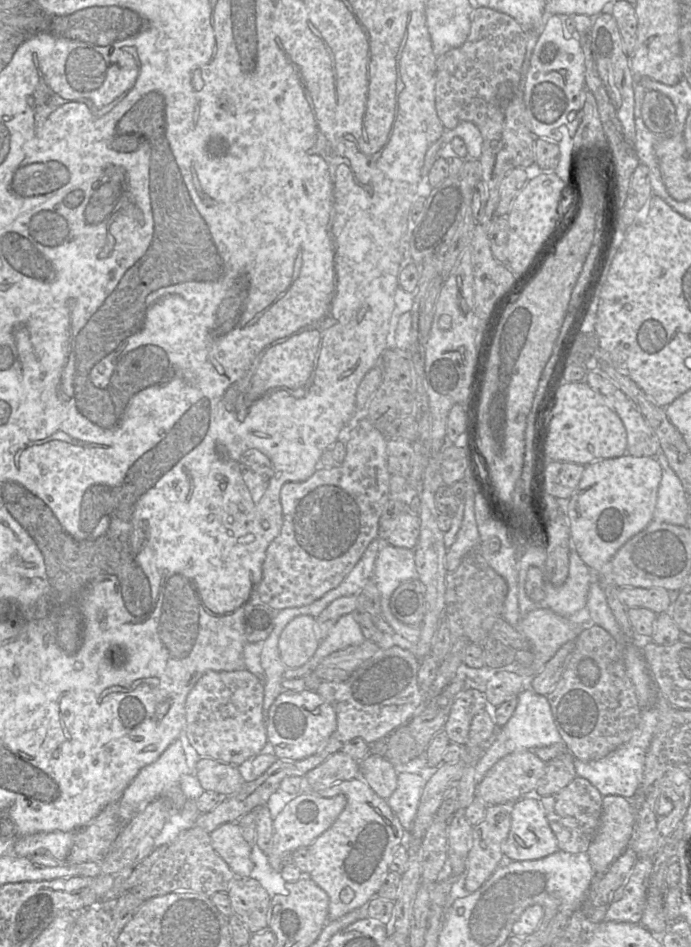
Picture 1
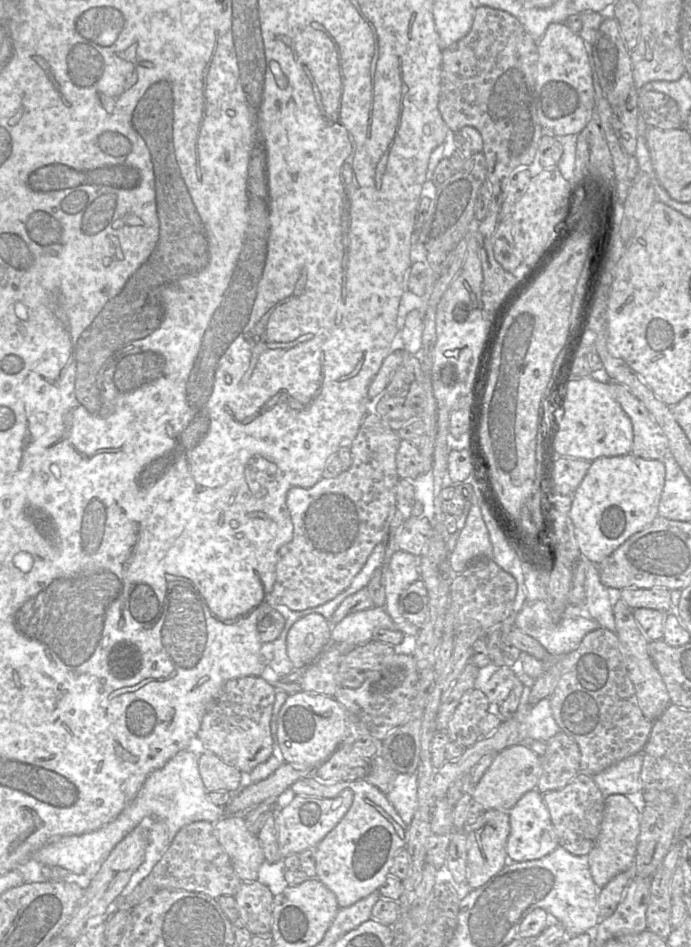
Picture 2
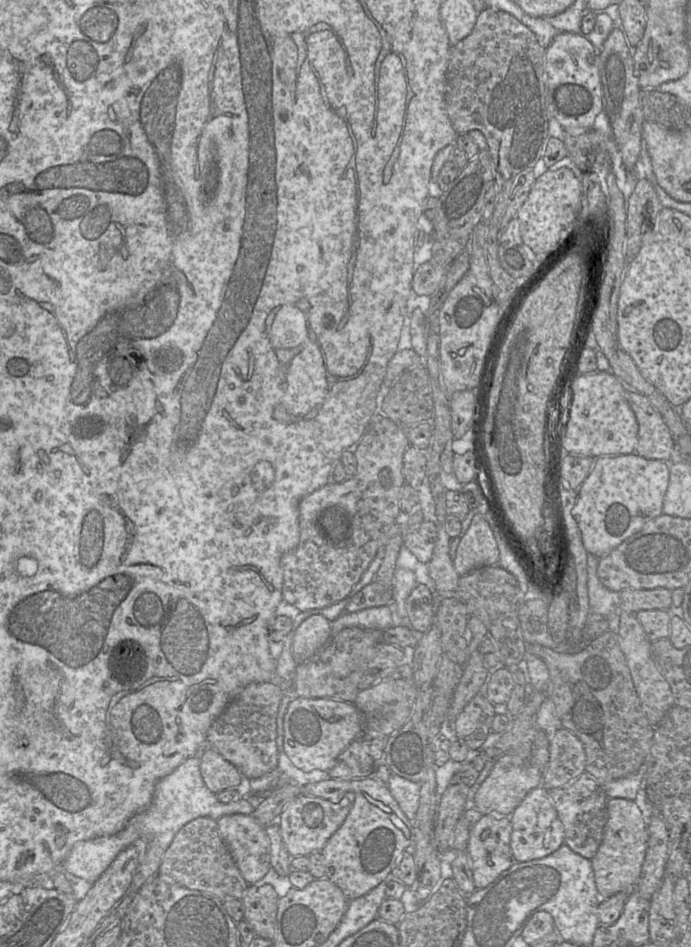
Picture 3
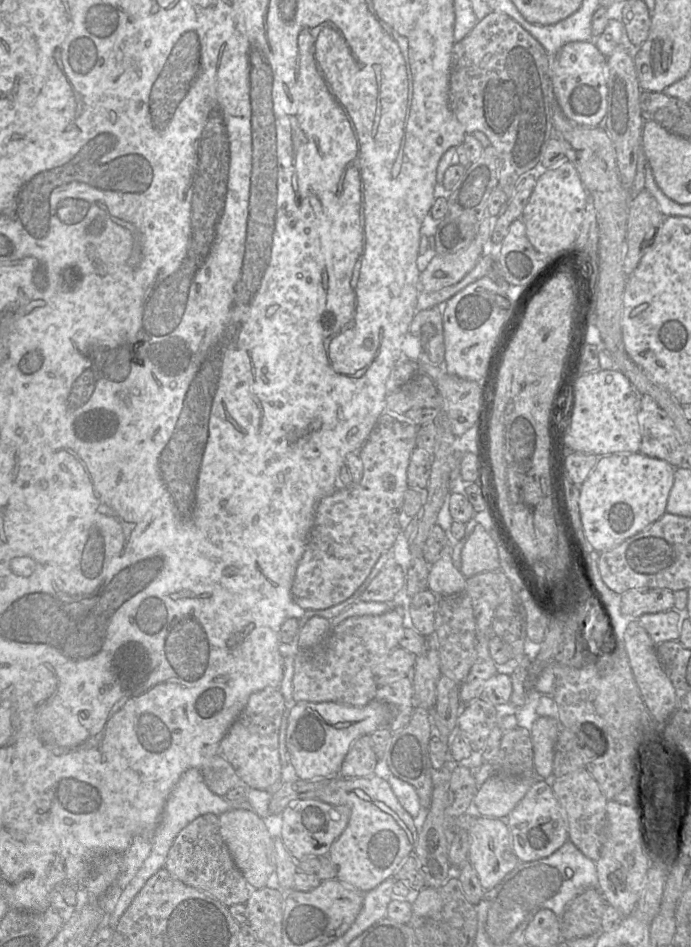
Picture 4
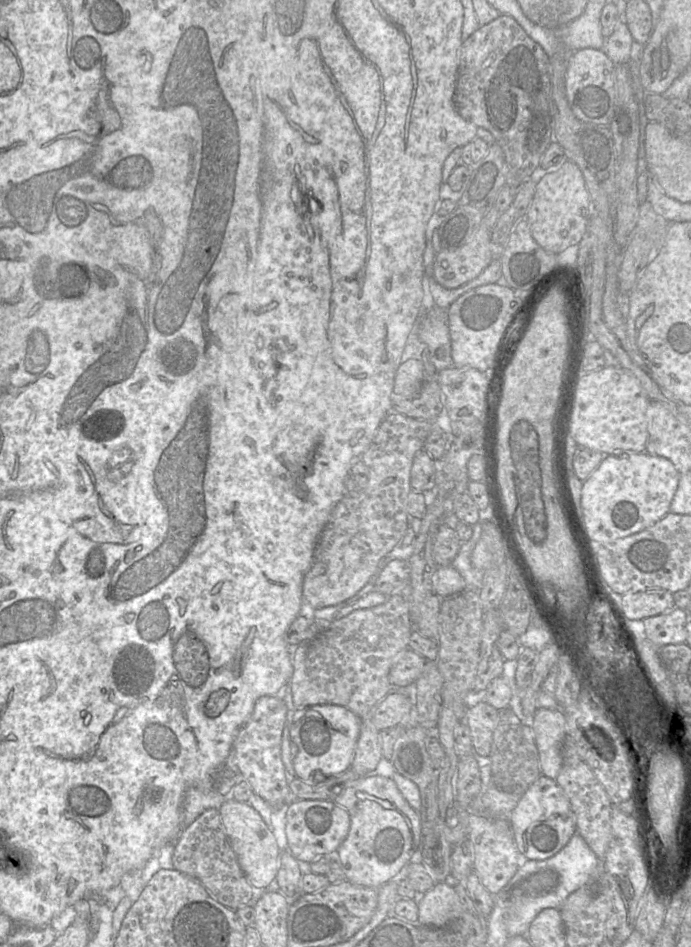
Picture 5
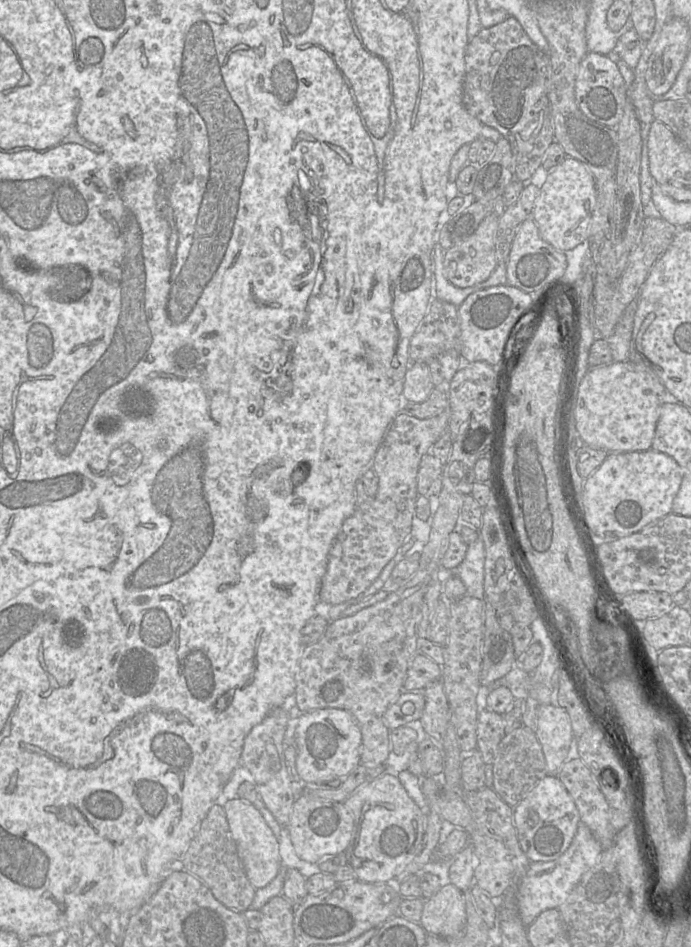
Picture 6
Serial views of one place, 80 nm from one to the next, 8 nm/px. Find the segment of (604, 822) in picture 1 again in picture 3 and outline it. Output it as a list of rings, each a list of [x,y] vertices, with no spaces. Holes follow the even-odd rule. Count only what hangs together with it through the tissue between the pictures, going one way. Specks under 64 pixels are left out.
[[[610,798],[606,806],[606,823],[601,844],[591,859],[596,888],[601,899],[618,892],[631,892],[639,879],[647,848],[647,827],[634,800]]]

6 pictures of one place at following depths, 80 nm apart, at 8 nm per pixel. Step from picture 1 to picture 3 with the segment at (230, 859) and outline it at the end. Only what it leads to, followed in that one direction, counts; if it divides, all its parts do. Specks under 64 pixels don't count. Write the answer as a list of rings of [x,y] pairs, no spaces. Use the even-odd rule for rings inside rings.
[[[244,814],[225,815],[216,821],[221,838],[242,877],[249,885],[258,884],[271,868],[270,843],[265,826],[259,824],[252,815]]]

